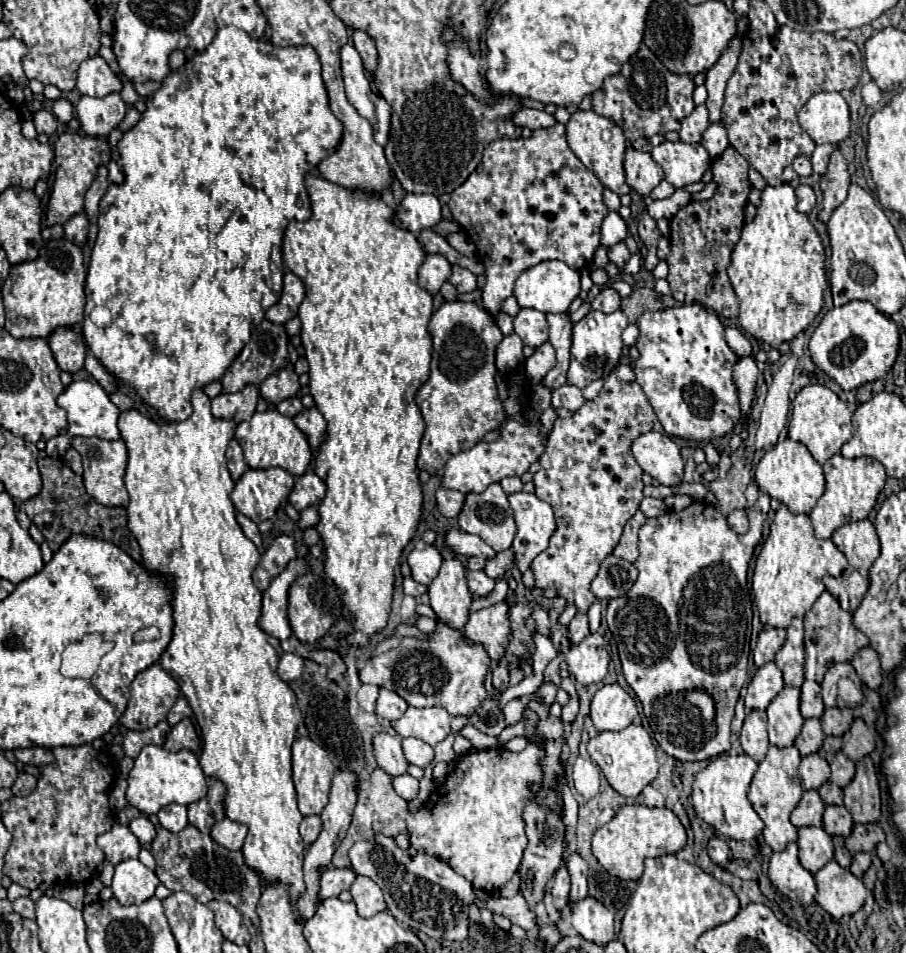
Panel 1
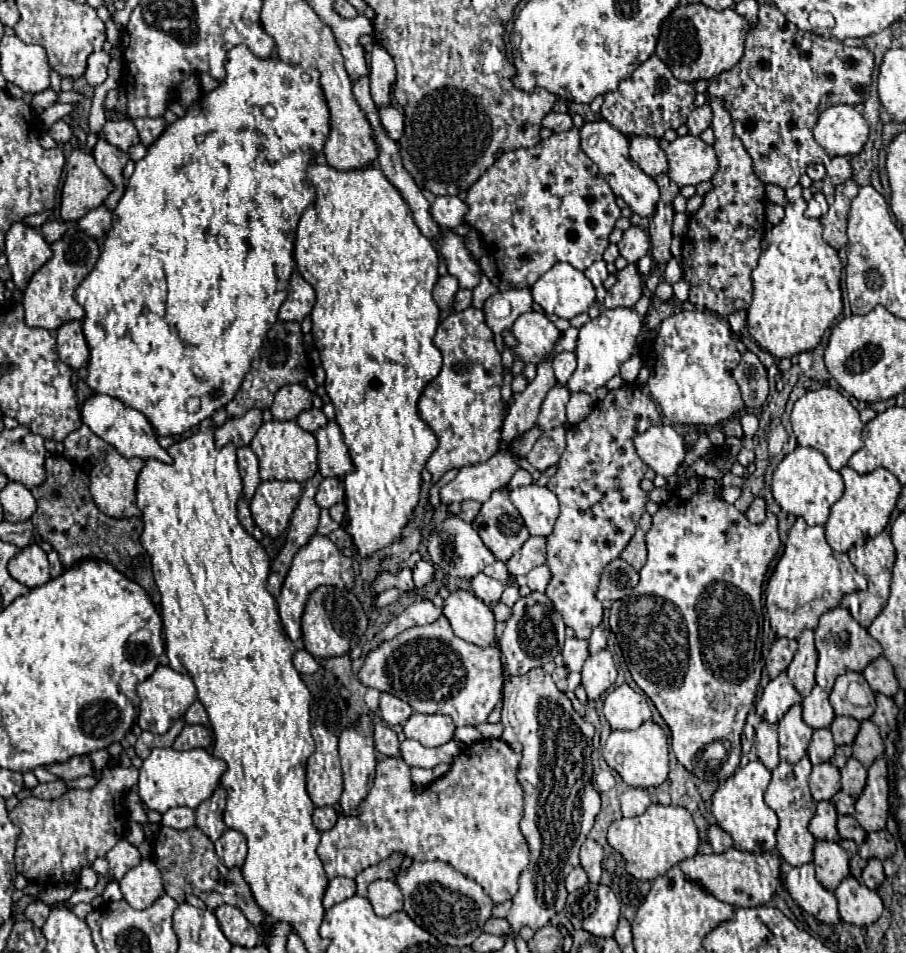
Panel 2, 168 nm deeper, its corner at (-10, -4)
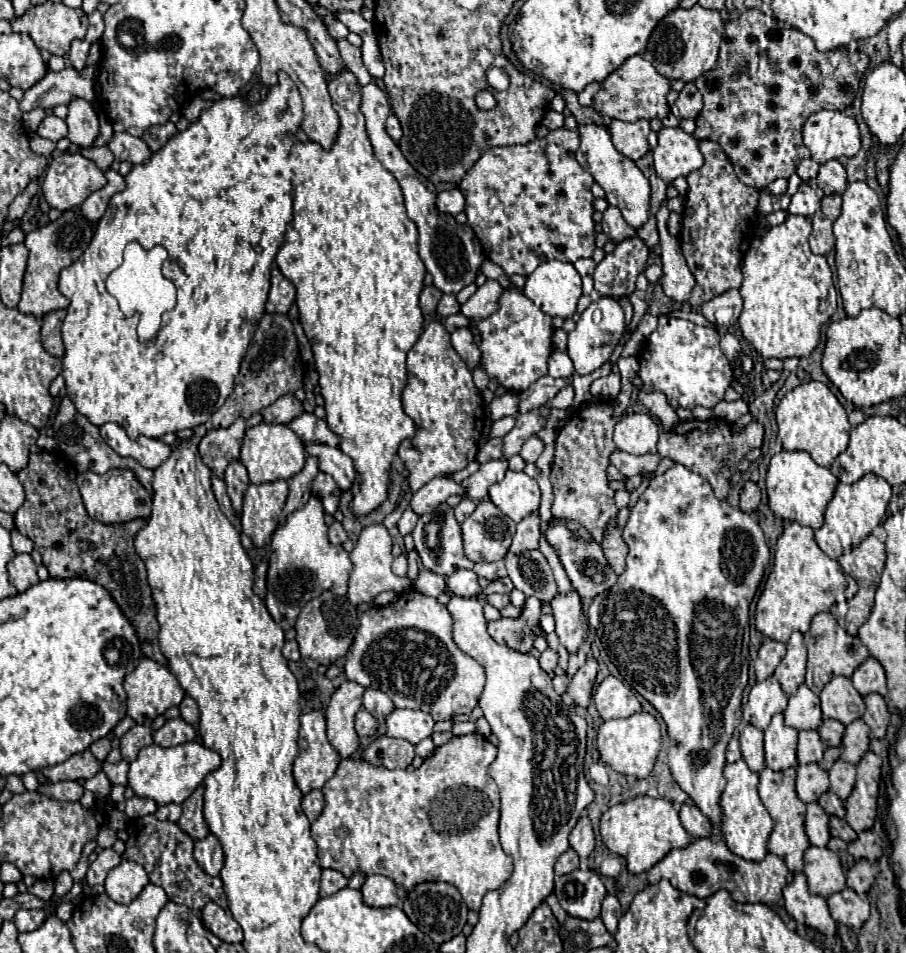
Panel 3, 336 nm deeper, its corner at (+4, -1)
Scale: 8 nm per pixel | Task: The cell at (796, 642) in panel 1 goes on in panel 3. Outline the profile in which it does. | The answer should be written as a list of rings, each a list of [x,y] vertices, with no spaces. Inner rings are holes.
[[[796,631],[786,643],[786,647],[788,653],[774,671],[774,677],[780,681],[786,695],[794,695],[796,689],[804,683],[804,673],[806,673],[806,645],[802,633]]]

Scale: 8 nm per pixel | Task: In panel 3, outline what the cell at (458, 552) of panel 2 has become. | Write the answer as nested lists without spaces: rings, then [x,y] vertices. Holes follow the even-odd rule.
[[[440,503],[440,507],[436,507],[436,511],[422,515],[418,519],[418,525],[412,531],[412,537],[414,537],[414,545],[418,549],[418,555],[428,571],[434,571],[442,577],[448,577],[458,569],[472,569],[474,567],[474,563],[464,555],[462,531],[460,531],[460,525],[454,517],[454,509],[448,507],[448,503]]]

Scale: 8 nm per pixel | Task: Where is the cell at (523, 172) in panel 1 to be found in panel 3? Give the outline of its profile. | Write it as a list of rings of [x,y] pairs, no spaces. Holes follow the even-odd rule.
[[[562,127],[550,131],[542,139],[536,137],[526,145],[490,147],[464,175],[460,189],[466,195],[464,211],[468,215],[468,225],[480,239],[486,257],[500,265],[508,277],[514,273],[528,277],[540,263],[550,259],[574,263],[580,257],[592,257],[596,231],[592,219],[594,195],[590,193],[590,187],[594,179],[576,161],[578,145],[578,131]]]

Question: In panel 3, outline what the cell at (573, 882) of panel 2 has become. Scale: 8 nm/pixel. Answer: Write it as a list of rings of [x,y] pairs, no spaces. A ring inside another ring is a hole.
[[[568,849],[564,855],[560,855],[554,869],[556,869],[556,875],[566,875],[566,873],[572,873],[574,869],[578,869],[578,855],[576,855],[576,851]]]

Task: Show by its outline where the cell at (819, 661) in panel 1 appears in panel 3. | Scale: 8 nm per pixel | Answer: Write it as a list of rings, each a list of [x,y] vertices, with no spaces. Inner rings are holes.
[[[820,613],[812,619],[810,631],[804,633],[804,641],[807,648],[807,670],[805,675],[805,684],[818,695],[824,685],[832,679],[832,675],[844,675],[852,677],[852,673],[870,657],[868,649],[862,645],[858,637],[848,635],[841,628],[832,613]],[[834,645],[834,647],[832,647]],[[832,667],[832,669],[830,669]]]

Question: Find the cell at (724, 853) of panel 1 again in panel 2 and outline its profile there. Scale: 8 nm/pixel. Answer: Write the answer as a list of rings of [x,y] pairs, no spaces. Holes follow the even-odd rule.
[[[710,826],[708,830],[708,842],[716,854],[724,854],[734,846],[734,840],[730,838],[728,832],[724,832],[720,826]]]

